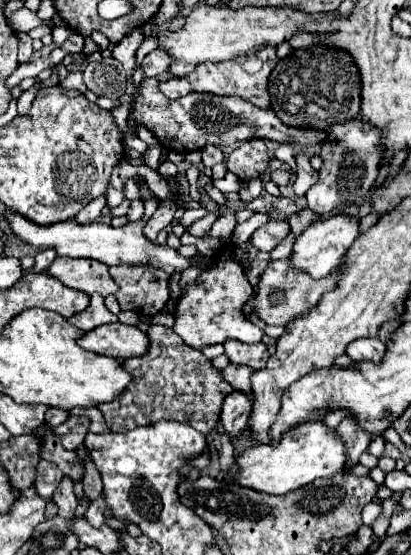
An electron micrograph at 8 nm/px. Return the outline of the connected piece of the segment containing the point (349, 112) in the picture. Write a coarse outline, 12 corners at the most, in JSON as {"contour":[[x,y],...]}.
{"contour":[[311,45],[269,75],[271,109],[299,129],[359,117],[345,49]]}

